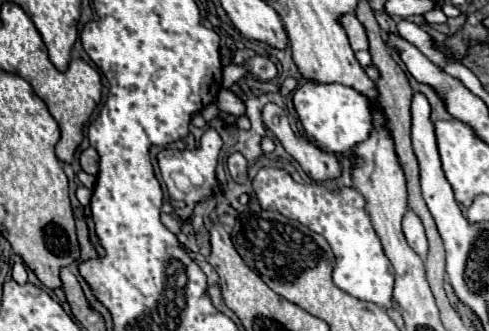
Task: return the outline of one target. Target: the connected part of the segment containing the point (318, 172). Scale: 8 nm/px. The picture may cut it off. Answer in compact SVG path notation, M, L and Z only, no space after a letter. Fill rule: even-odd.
M267 103L263 107L263 123L265 127L281 141L281 145L285 147L285 151L297 159L297 163L303 167L303 171L317 183L323 181L331 181L341 177L341 165L337 161L337 157L333 155L323 155L313 143L309 143L307 139L299 139L295 137L295 133L291 131L289 123L287 123L287 113L283 111L283 107L275 105L275 103ZM273 115L281 115L279 125L271 123Z

